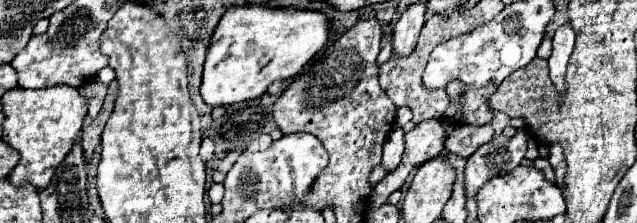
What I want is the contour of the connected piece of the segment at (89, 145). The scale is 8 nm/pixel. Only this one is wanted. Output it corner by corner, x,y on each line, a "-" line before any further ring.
113,81
109,85
109,91
107,91
107,97
105,97
105,103
99,111
99,115
87,125
83,127
83,135
81,135
81,147
83,147
83,155
85,155
85,163
91,161
91,155
95,153
95,147
101,143
101,131
113,111
113,95
117,93
117,81

